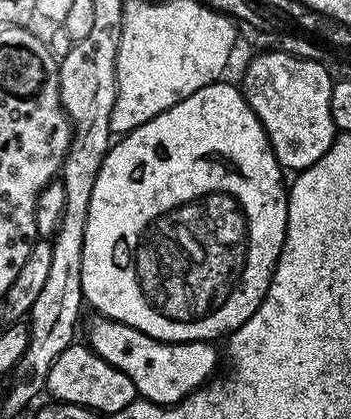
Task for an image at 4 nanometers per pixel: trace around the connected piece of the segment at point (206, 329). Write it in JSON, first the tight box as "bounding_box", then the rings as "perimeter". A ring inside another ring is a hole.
{"bounding_box":[82,79,288,342],"perimeter":[[[219,79],[213,85],[205,85],[200,87],[200,91],[196,91],[192,95],[188,95],[188,99],[184,99],[180,103],[176,103],[172,107],[168,107],[168,111],[164,111],[160,115],[156,115],[152,119],[148,119],[148,123],[144,123],[140,127],[136,127],[131,133],[119,136],[117,140],[111,144],[110,150],[106,152],[104,163],[100,167],[100,175],[96,175],[96,187],[92,187],[92,203],[88,203],[88,227],[84,231],[84,267],[82,268],[82,295],[87,306],[90,305],[103,317],[110,317],[113,321],[124,323],[128,327],[136,327],[136,331],[144,331],[144,335],[152,335],[152,339],[157,341],[204,341],[213,342],[213,337],[219,339],[225,338],[227,335],[239,329],[241,325],[256,311],[256,307],[260,307],[260,303],[264,299],[264,295],[270,286],[270,280],[274,274],[274,268],[278,262],[280,251],[284,247],[284,239],[286,238],[286,224],[288,223],[288,203],[286,195],[288,192],[287,182],[282,182],[284,170],[278,164],[276,155],[272,151],[272,147],[266,138],[264,127],[260,123],[260,119],[252,111],[252,107],[246,102],[246,96],[237,84],[225,85],[225,80]]]}

